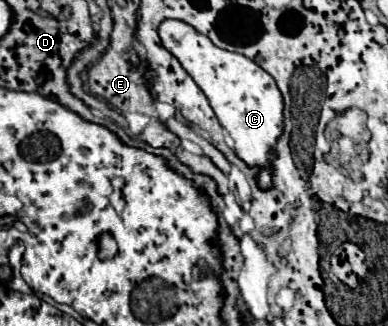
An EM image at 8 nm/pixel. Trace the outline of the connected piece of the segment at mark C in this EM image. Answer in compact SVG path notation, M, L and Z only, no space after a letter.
M173 21L173 25L161 27L159 35L163 47L179 59L183 69L197 81L209 99L219 123L231 133L237 155L247 165L263 167L259 173L259 185L269 187L271 171L265 167L273 161L271 149L283 131L283 97L275 79L245 55L219 49L209 37L201 35L183 21Z

